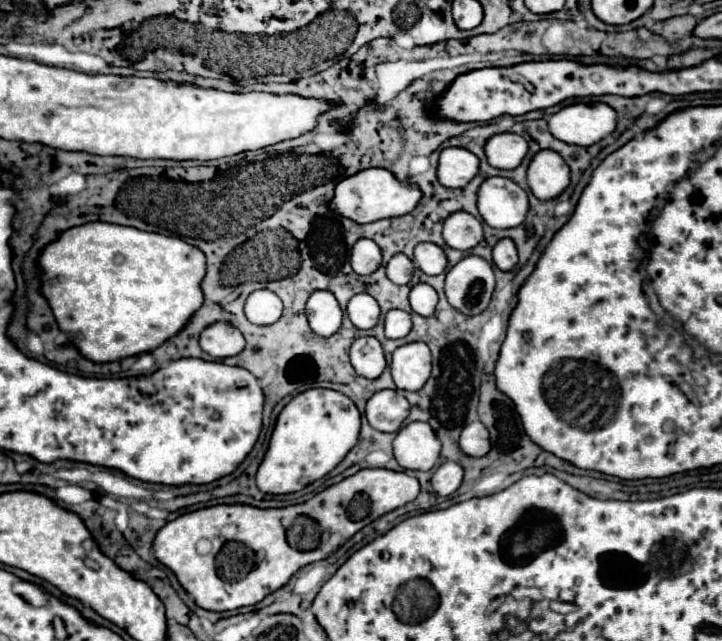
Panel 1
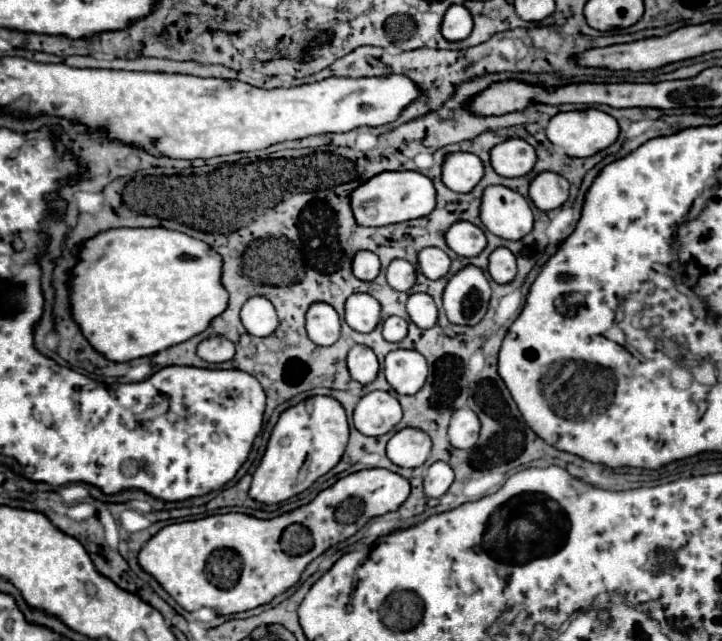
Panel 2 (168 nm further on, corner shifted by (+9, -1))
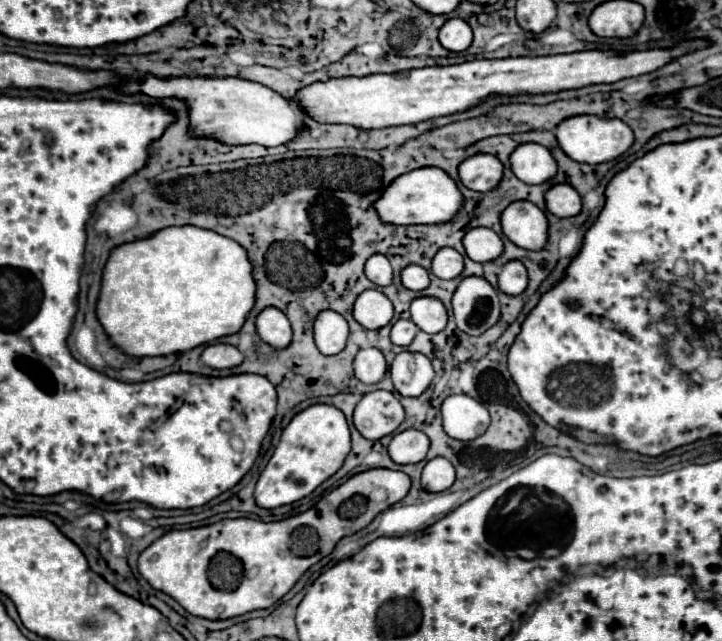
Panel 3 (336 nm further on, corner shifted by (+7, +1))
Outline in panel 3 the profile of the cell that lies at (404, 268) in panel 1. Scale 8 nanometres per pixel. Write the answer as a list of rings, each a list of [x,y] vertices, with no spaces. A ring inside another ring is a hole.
[[[411,264],[401,272],[401,282],[409,290],[425,290],[431,280],[429,280],[429,272],[423,266]]]

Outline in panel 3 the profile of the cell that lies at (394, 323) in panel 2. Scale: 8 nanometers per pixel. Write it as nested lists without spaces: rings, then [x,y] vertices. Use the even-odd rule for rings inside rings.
[[[397,320],[391,328],[391,342],[397,346],[409,346],[417,334],[417,326],[411,320]]]

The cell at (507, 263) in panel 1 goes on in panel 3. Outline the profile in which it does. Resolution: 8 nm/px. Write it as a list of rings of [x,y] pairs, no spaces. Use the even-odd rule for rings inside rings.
[[[517,260],[507,262],[499,274],[499,290],[509,296],[519,296],[527,288],[527,270]]]

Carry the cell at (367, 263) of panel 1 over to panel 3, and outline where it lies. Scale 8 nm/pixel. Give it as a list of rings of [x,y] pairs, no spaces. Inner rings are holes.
[[[375,254],[365,264],[365,274],[377,286],[389,286],[393,282],[393,268],[383,254]]]

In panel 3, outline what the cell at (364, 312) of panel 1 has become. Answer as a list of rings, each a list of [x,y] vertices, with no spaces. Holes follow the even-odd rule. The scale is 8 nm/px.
[[[367,290],[355,300],[353,308],[355,320],[367,330],[379,330],[387,326],[393,318],[391,300],[379,290]]]

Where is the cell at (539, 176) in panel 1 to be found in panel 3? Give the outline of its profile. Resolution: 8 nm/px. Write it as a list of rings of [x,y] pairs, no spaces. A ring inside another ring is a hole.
[[[557,184],[545,194],[547,210],[559,218],[571,218],[581,212],[581,196],[569,184]]]

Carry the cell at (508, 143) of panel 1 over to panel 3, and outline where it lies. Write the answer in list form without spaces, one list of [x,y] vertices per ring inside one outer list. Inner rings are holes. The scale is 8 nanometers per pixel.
[[[521,144],[511,154],[511,168],[525,184],[543,184],[557,174],[557,162],[541,144]]]

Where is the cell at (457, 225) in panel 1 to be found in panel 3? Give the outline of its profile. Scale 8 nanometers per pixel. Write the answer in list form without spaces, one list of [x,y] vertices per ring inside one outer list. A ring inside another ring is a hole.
[[[473,228],[463,238],[467,256],[475,262],[491,262],[503,254],[503,242],[491,228]]]

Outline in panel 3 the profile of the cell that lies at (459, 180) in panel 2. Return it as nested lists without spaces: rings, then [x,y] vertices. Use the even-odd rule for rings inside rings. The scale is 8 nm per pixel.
[[[475,154],[459,166],[461,182],[477,192],[489,192],[499,186],[503,178],[503,164],[497,156]]]

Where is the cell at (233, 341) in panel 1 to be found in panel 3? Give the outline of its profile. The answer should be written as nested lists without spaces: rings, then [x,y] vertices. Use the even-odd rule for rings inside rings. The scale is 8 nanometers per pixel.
[[[211,344],[203,350],[201,360],[209,368],[223,370],[223,368],[235,368],[243,362],[243,352],[231,344]]]

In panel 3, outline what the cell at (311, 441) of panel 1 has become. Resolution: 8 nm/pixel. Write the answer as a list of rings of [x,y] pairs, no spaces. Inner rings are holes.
[[[313,404],[313,406],[305,408],[283,430],[279,446],[275,448],[267,468],[261,472],[261,476],[257,480],[257,486],[255,486],[255,502],[257,502],[257,506],[261,506],[261,508],[279,508],[279,506],[293,504],[293,502],[309,496],[321,482],[331,478],[343,466],[345,456],[349,454],[349,450],[351,450],[349,424],[345,420],[345,414],[339,408],[327,406],[327,404]]]

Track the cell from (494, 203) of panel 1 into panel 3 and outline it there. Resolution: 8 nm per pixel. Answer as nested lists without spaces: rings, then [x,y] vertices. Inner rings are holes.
[[[513,202],[501,214],[503,234],[525,250],[543,250],[547,244],[547,216],[533,202]]]

